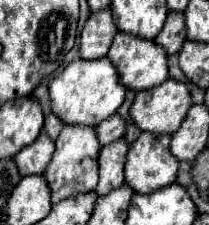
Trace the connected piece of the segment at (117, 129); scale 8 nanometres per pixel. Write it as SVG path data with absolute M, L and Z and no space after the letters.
M114 113L112 117L108 117L108 121L102 121L100 125L96 125L96 133L100 137L100 145L108 145L124 137L126 121L118 113Z

